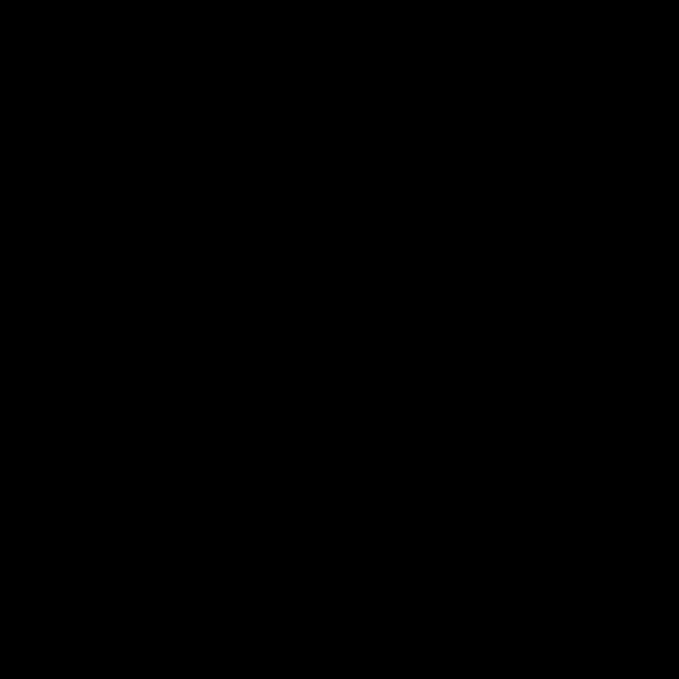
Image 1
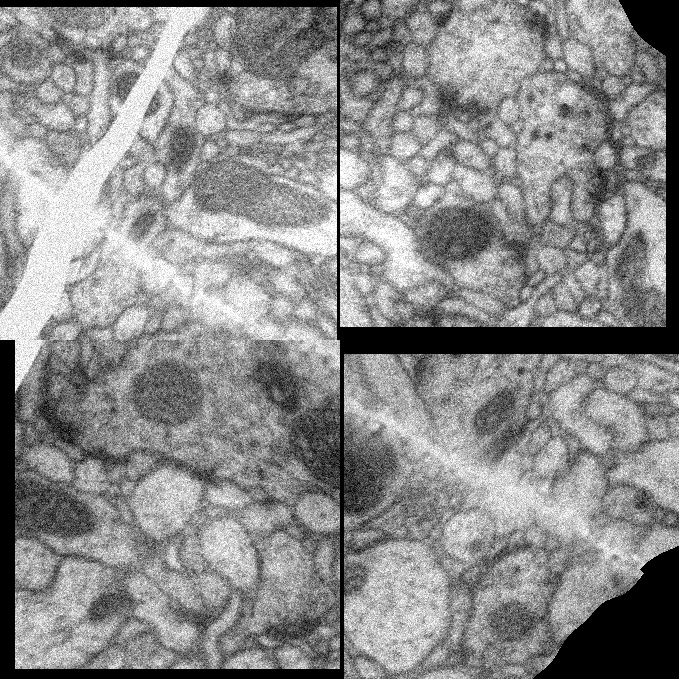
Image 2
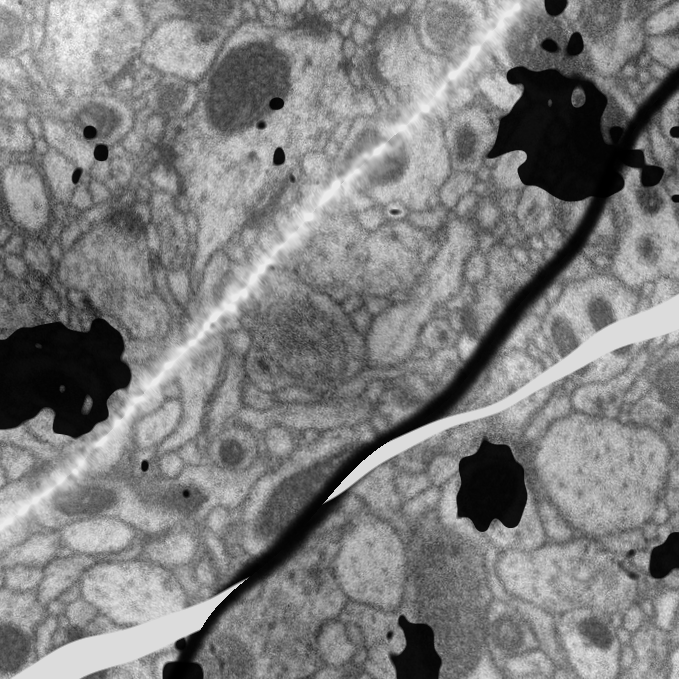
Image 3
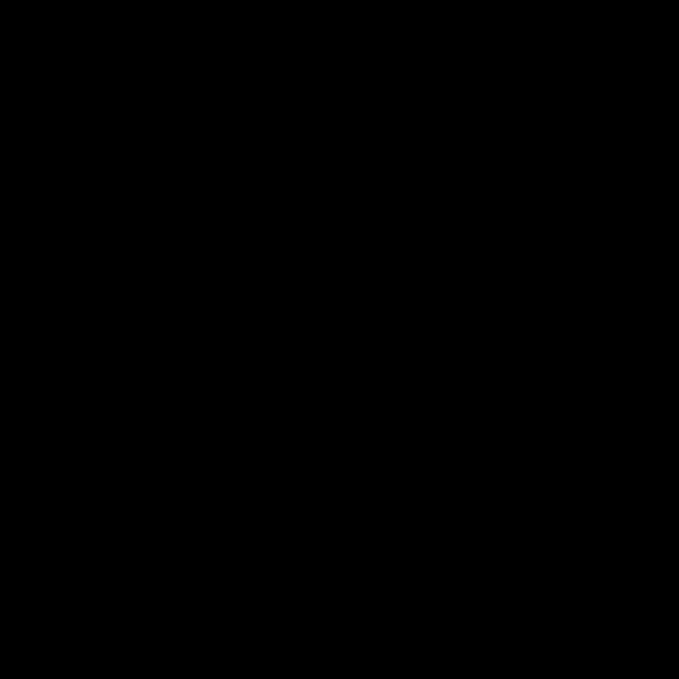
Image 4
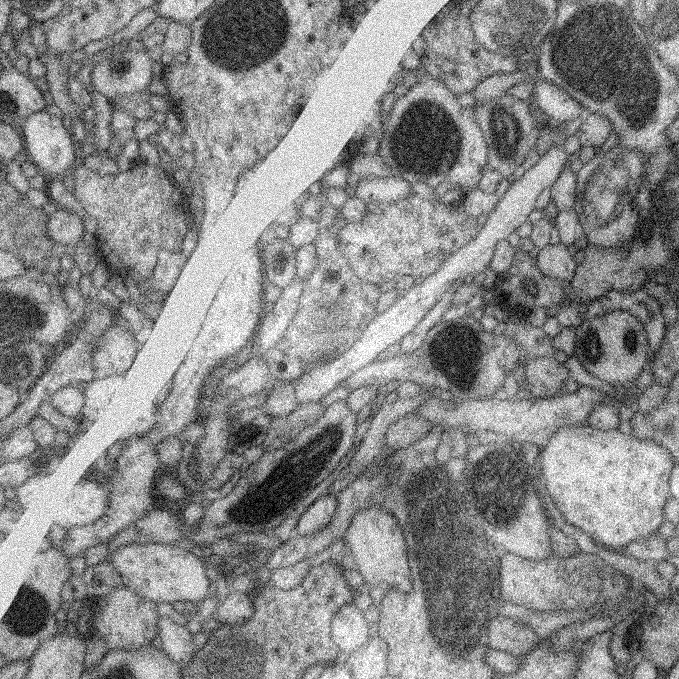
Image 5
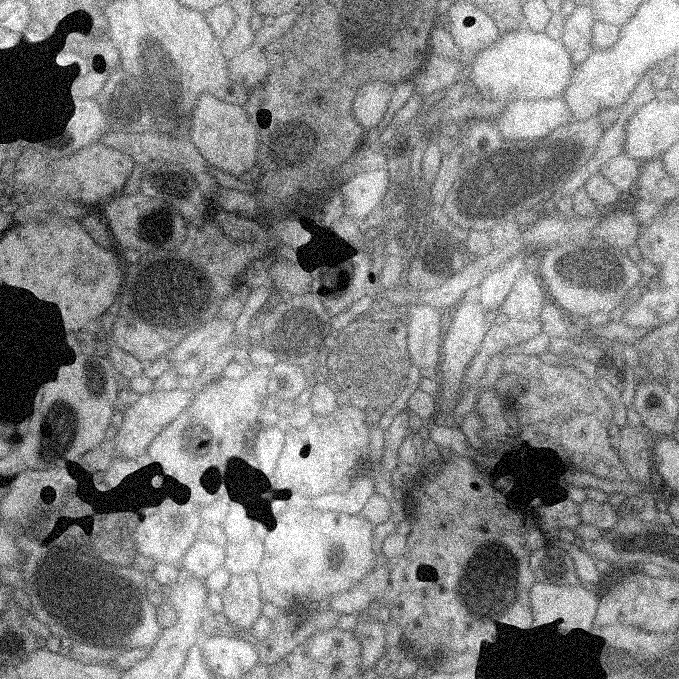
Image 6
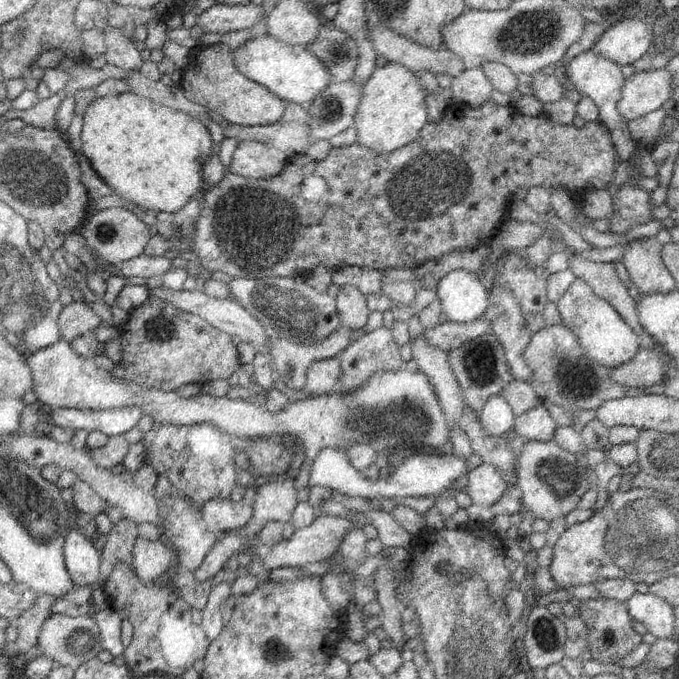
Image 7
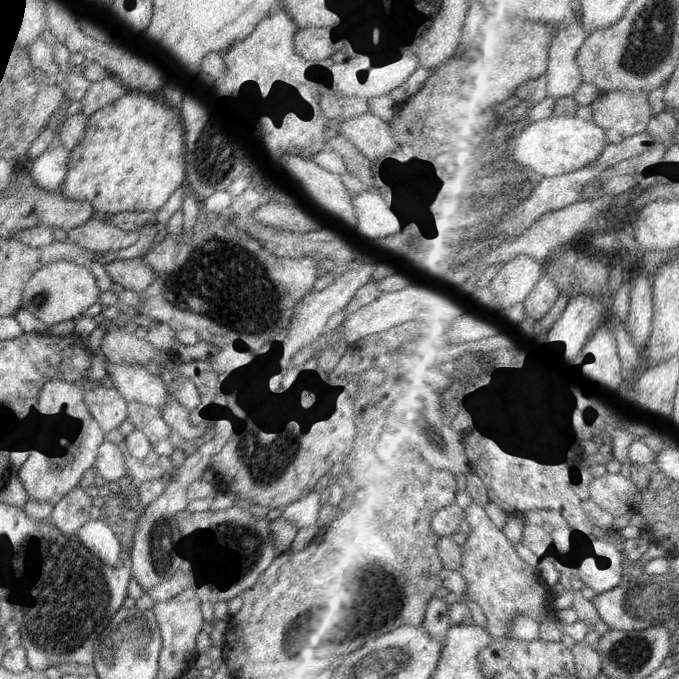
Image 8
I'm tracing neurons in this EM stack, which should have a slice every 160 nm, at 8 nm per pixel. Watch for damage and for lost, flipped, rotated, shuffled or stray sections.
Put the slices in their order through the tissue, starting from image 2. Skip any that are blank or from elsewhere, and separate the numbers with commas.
2, 7, 6, 3, 5, 8

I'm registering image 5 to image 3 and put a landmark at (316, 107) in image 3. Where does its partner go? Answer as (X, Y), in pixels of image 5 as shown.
(314, 51)

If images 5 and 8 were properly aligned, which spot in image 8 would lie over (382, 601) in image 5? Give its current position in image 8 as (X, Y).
(316, 135)

